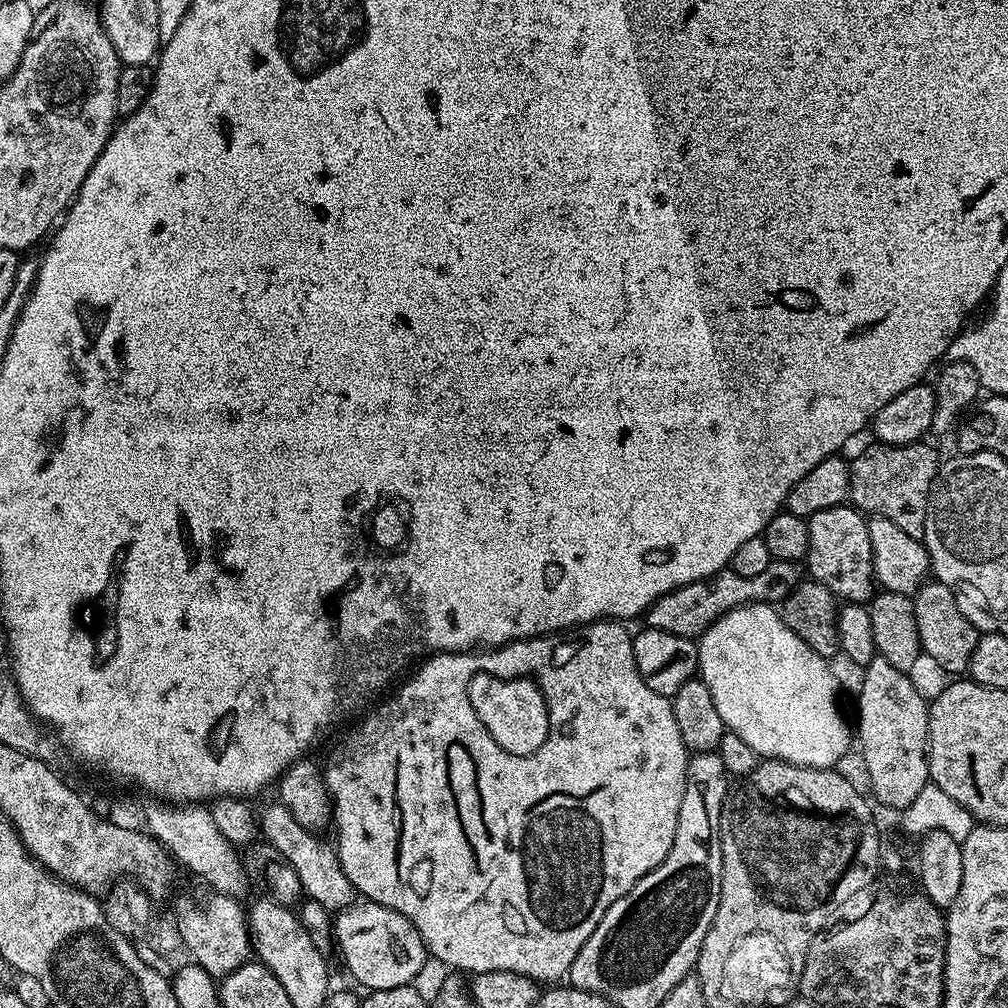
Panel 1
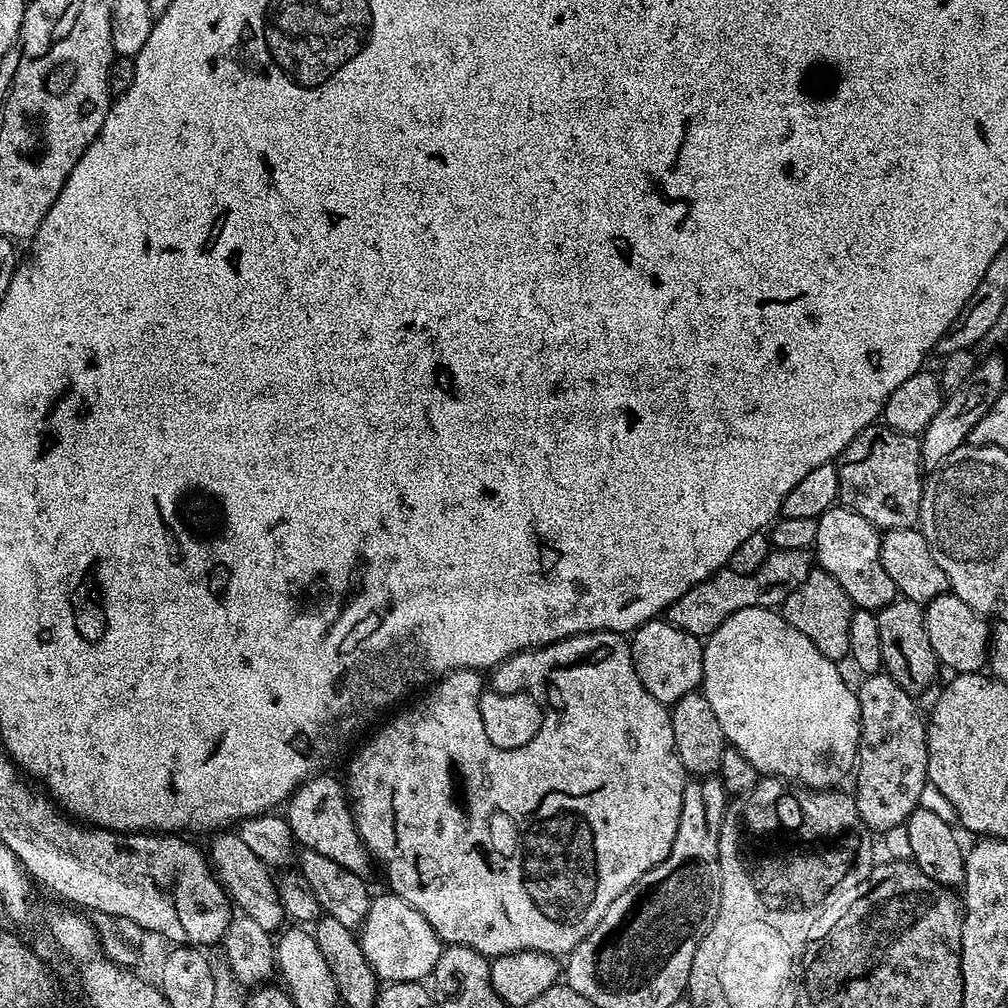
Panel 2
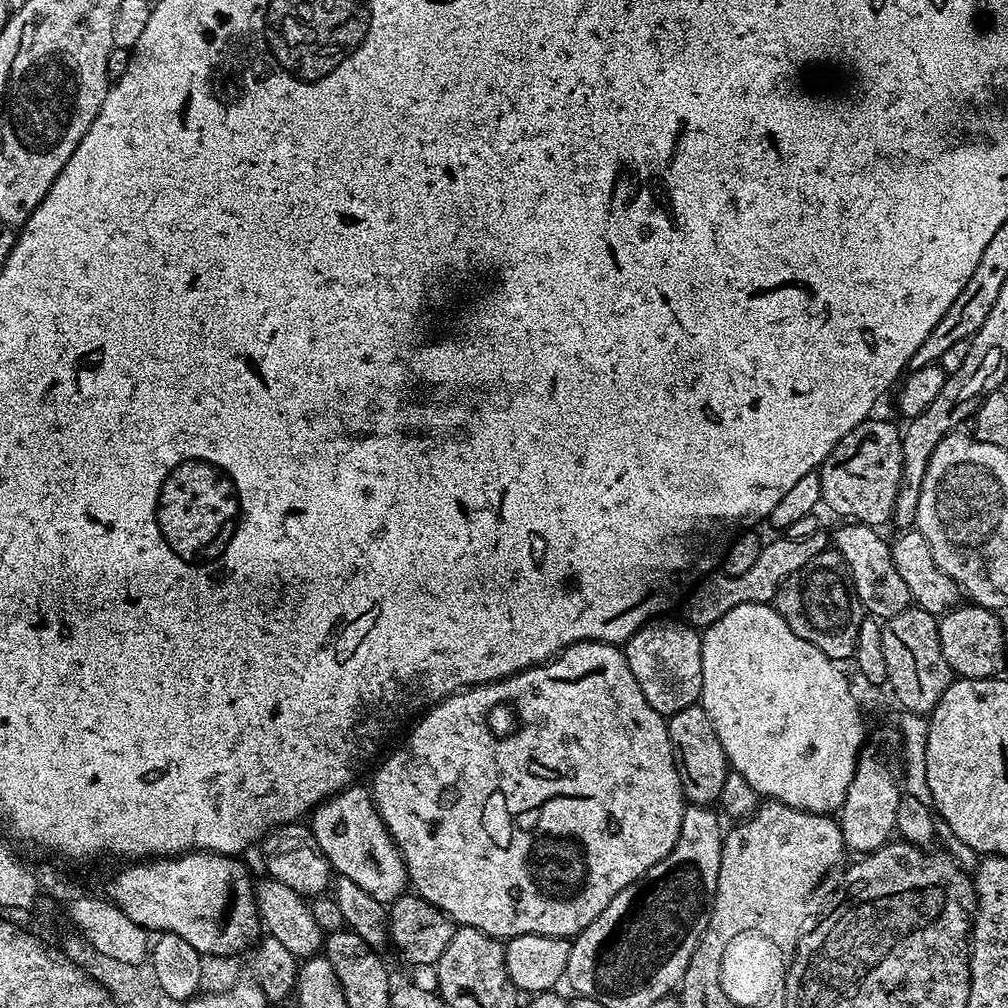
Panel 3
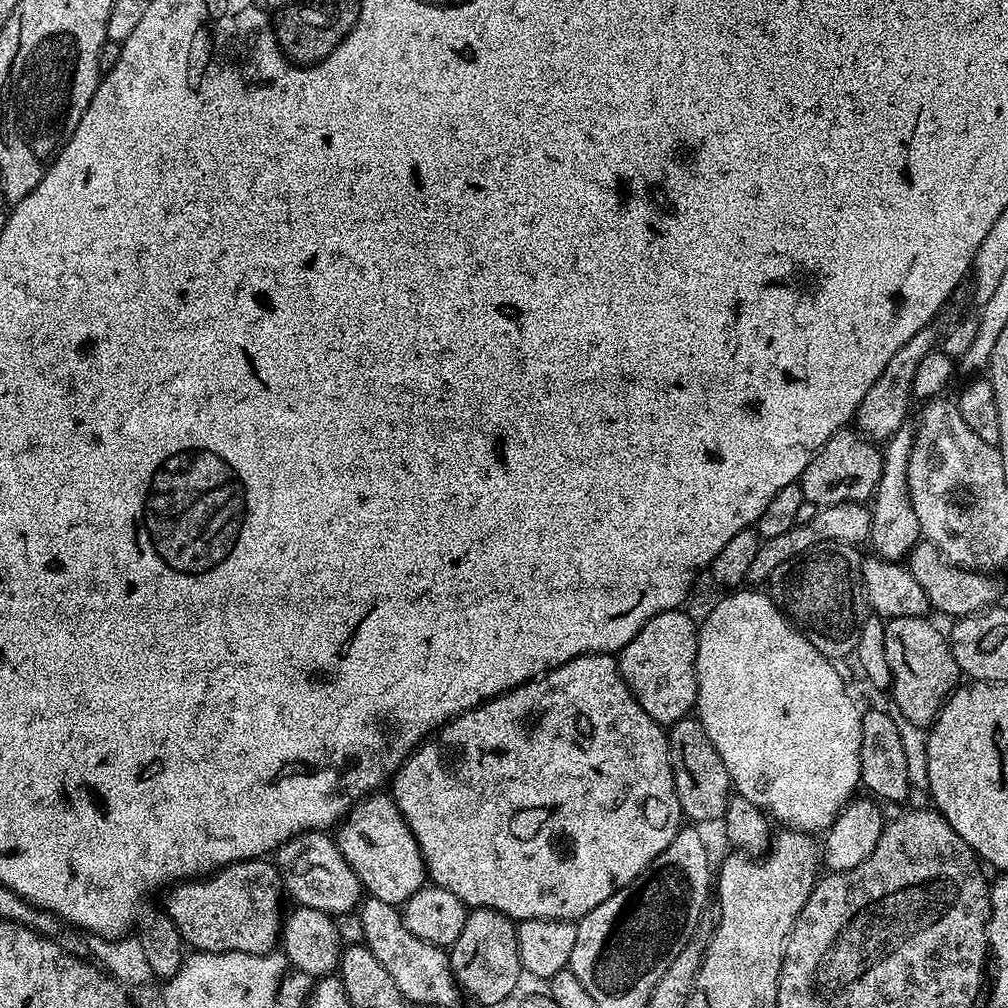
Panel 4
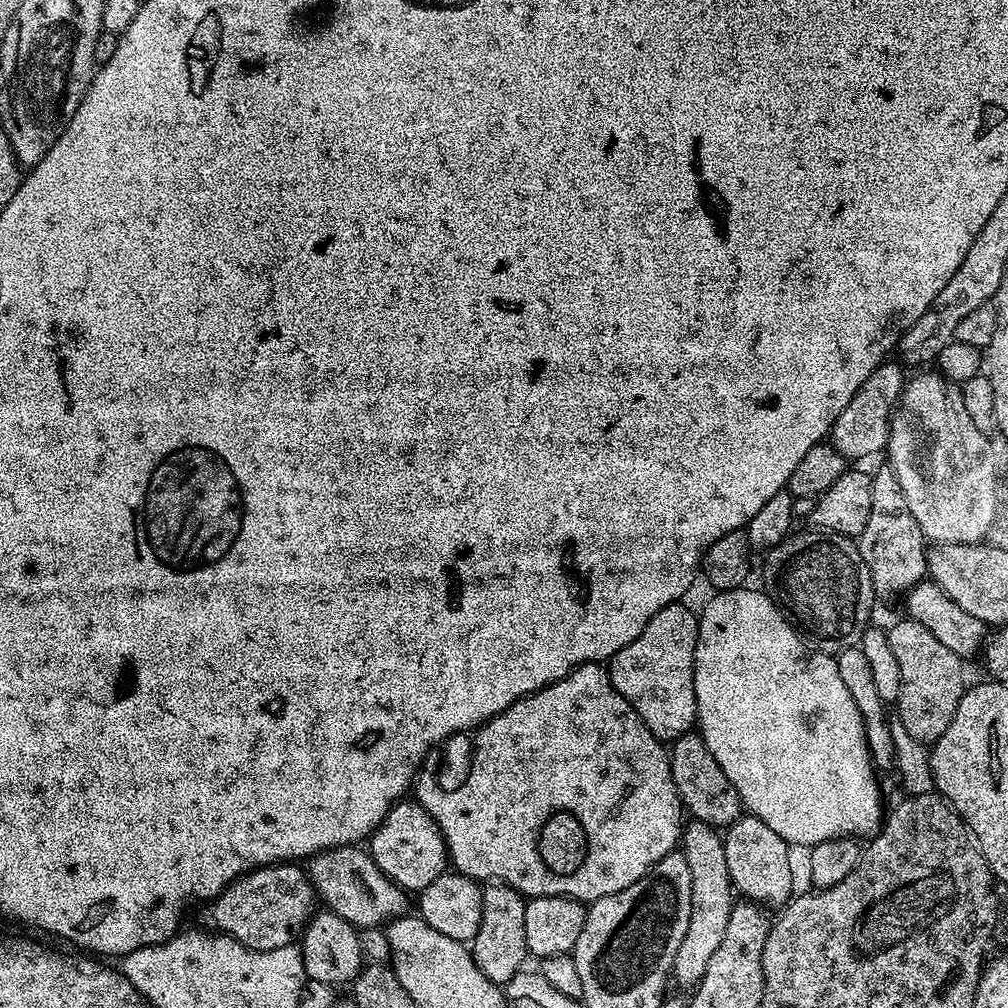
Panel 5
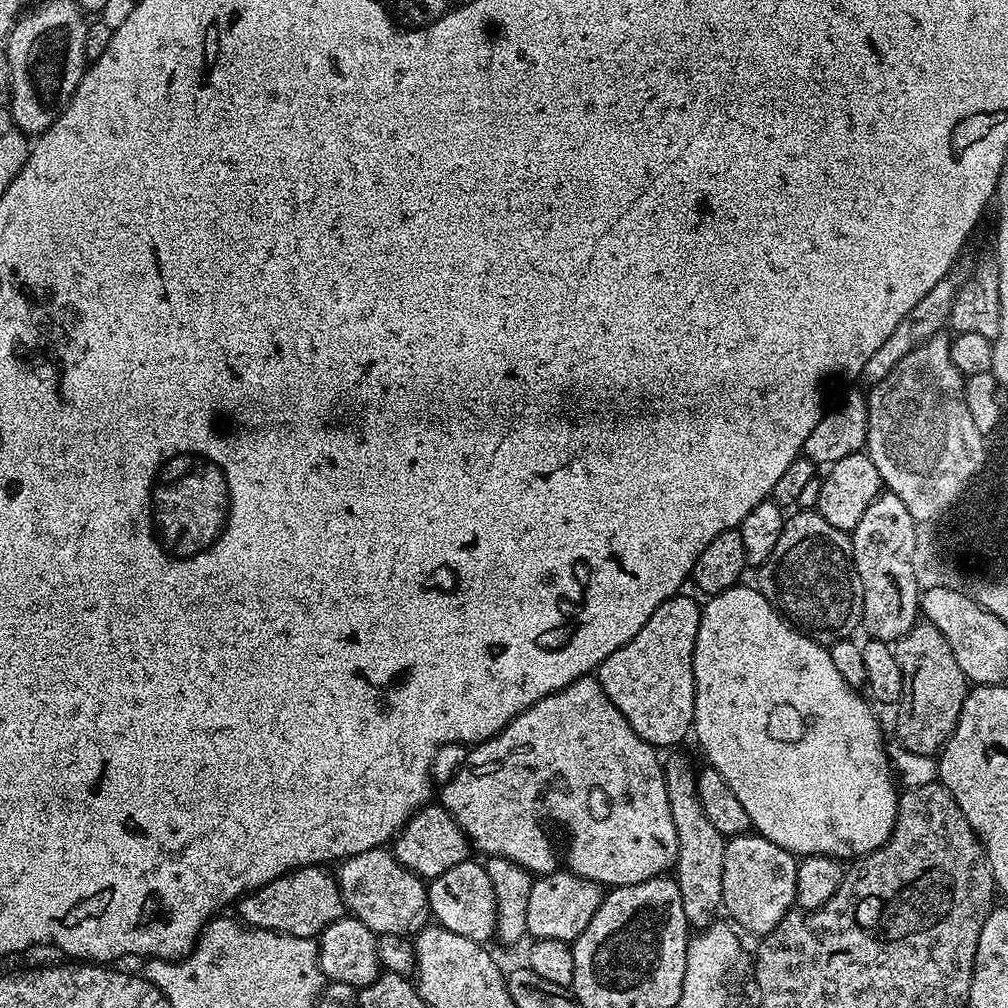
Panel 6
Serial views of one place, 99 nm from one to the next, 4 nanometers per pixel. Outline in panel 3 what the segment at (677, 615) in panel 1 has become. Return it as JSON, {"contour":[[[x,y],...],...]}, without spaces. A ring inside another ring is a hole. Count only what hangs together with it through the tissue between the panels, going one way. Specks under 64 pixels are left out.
{"contour":[[[819,530],[810,534],[809,537],[797,540],[782,538],[782,540],[772,540],[769,544],[767,541],[760,549],[758,562],[754,562],[754,566],[750,566],[750,570],[746,570],[746,574],[731,576],[722,570],[713,570],[707,573],[696,581],[683,601],[682,609],[684,608],[685,614],[688,615],[685,616],[687,623],[697,630],[703,630],[709,628],[714,622],[718,622],[718,618],[722,618],[722,614],[730,614],[730,610],[734,610],[734,606],[772,604],[782,582],[786,582],[786,578],[790,578],[790,574],[794,574],[794,570],[802,570],[802,566],[806,566],[806,562],[810,562],[810,558],[814,558],[814,554],[829,551],[830,536],[829,533],[827,536],[825,532]]]}

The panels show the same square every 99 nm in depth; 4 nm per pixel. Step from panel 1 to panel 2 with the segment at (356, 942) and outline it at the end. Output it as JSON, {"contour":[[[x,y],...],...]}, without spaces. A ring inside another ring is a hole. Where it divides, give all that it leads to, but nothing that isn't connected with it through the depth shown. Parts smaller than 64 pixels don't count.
{"contour":[[[385,891],[383,895],[377,895],[373,899],[368,916],[358,932],[362,954],[366,954],[366,962],[370,962],[377,977],[384,982],[410,984],[431,977],[442,951],[442,941],[439,934],[430,926],[430,922],[426,922],[426,918],[422,918],[422,914],[418,914],[418,910],[414,910],[414,906],[410,906],[410,902],[402,902],[402,898],[398,898],[389,891]]]}

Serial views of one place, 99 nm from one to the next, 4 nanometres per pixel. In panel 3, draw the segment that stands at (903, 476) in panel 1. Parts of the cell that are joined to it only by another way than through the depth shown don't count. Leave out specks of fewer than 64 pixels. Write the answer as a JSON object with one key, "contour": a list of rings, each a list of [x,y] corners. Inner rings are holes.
{"contour":[[[869,418],[854,426],[818,469],[823,507],[861,524],[881,526],[892,519],[902,478],[902,435],[888,420]]]}

